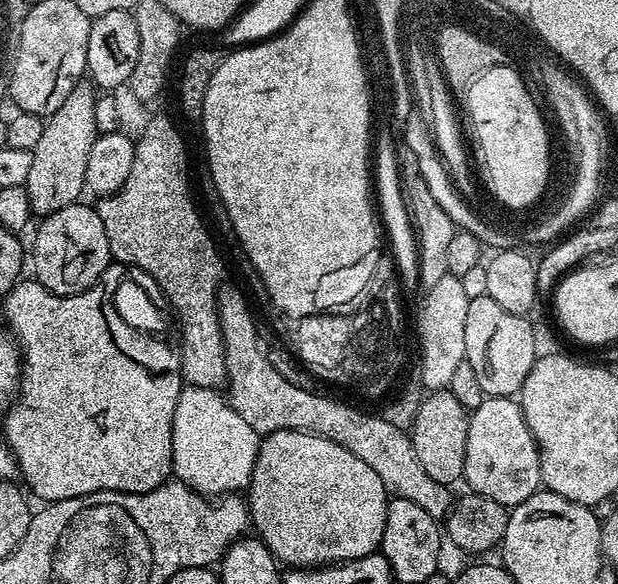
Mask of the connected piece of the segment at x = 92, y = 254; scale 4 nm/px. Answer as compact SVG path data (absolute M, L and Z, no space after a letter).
M78 202L71 206L63 206L63 210L55 210L55 214L44 217L40 221L37 233L33 236L33 272L37 283L42 284L56 296L74 296L86 292L90 286L98 283L105 272L105 267L111 264L107 230L103 230L103 218L99 218L96 207Z

